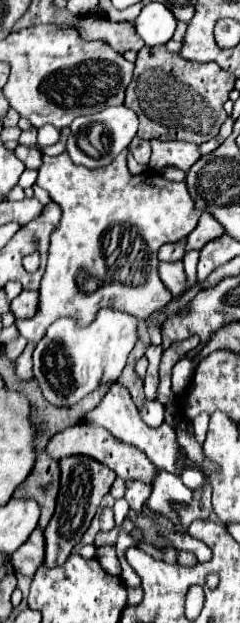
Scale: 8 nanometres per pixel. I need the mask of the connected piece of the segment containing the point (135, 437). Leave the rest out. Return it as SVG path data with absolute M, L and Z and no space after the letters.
M114 384L108 394L102 398L102 402L90 412L86 414L86 422L90 424L98 424L102 428L106 428L110 434L114 434L118 440L130 444L130 446L136 446L138 450L142 450L150 462L160 468L160 470L166 470L170 474L178 474L178 458L182 456L180 454L180 446L176 442L176 432L172 426L168 426L166 422L160 426L160 428L150 428L142 422L140 414L138 414L138 408L134 406L128 390L122 386L122 384Z

